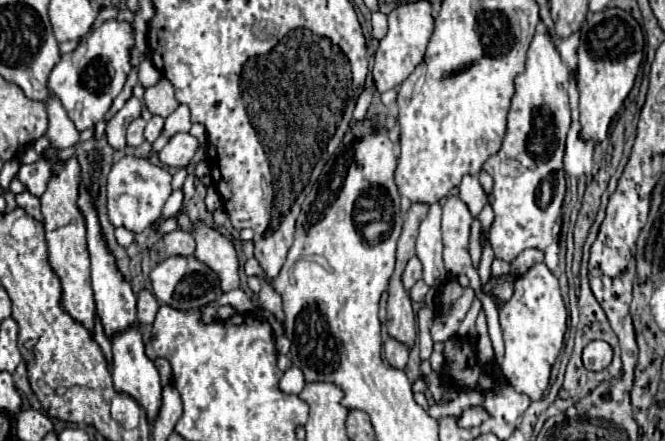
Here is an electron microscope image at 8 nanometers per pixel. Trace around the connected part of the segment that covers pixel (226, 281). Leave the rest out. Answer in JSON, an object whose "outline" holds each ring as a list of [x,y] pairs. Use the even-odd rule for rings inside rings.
{"outline":[[[203,220],[193,222],[193,238],[197,244],[195,258],[219,274],[221,290],[229,292],[233,288],[239,288],[239,262],[231,240],[227,240],[219,230],[205,224]]]}

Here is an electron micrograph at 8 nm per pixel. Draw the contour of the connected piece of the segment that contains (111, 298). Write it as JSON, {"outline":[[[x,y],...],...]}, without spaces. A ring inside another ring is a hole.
{"outline":[[[83,186],[79,188],[79,208],[85,216],[87,224],[87,244],[89,244],[89,256],[91,256],[91,286],[95,292],[97,302],[97,316],[101,318],[101,324],[105,328],[105,334],[111,338],[115,332],[121,332],[123,328],[129,328],[137,320],[137,296],[133,294],[131,286],[125,282],[121,272],[117,272],[115,258],[105,246],[105,238],[99,228],[99,218],[95,216],[95,208],[87,204],[87,192],[83,192]]]}

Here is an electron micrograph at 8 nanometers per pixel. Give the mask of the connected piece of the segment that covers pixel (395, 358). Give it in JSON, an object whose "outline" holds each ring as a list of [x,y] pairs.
{"outline":[[[387,338],[383,344],[383,352],[393,368],[405,368],[407,358],[409,358],[409,348],[403,342],[395,338]]]}

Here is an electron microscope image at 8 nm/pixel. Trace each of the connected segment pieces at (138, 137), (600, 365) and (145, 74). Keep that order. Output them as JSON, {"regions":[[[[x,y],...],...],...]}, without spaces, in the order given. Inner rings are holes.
{"regions":[[[[137,118],[131,122],[131,126],[127,128],[127,146],[135,148],[135,146],[141,146],[145,142],[143,138],[143,130],[145,130],[145,120],[143,118]]],[[[593,340],[583,348],[583,364],[587,370],[599,372],[611,364],[611,346],[603,340]]],[[[145,59],[139,64],[138,83],[144,88],[157,84],[161,77],[160,71],[154,66],[151,59]]]]}

